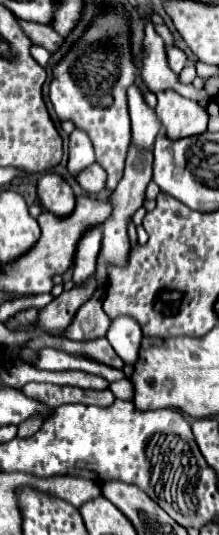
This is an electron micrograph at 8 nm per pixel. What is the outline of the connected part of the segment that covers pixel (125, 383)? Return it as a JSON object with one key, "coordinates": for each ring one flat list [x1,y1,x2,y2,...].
{"coordinates":[[122,378,118,382,112,382,110,384,110,390,116,398,122,398,122,400,130,400,134,396,134,390,132,390,132,384,128,378]]}

